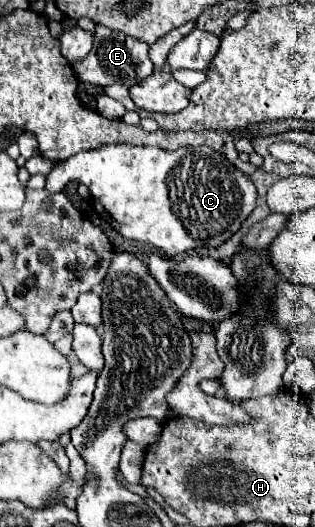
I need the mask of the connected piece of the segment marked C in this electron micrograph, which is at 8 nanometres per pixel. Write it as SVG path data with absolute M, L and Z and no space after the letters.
M102 145L94 151L82 151L80 155L54 163L46 189L53 193L60 192L73 180L84 183L90 189L92 199L100 203L100 207L118 223L118 231L124 237L150 243L156 249L162 249L168 257L196 247L220 247L242 227L256 207L256 187L252 181L224 155L218 155L218 151L206 145L178 147L174 151L162 151L149 146Z

